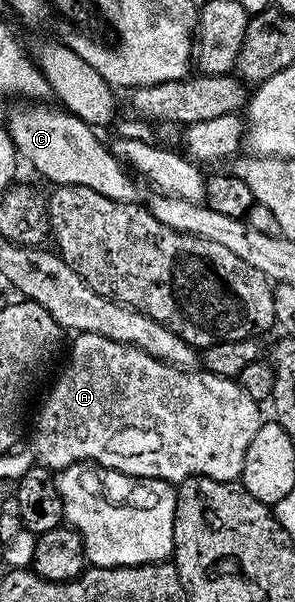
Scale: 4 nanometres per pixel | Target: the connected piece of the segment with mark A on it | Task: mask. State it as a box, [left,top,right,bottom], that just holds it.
[31,333,263,485]

